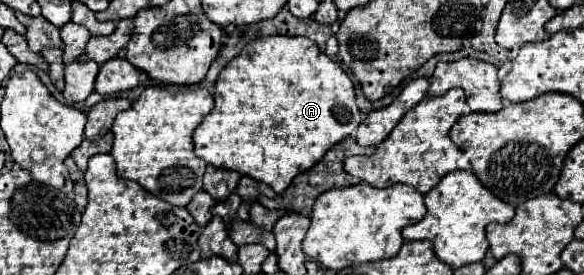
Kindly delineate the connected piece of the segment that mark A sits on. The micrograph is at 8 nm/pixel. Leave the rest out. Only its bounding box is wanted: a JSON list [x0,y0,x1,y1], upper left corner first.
[195,36,361,194]

